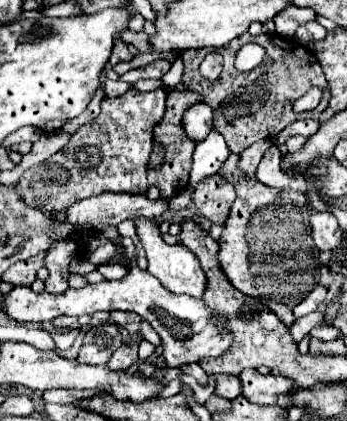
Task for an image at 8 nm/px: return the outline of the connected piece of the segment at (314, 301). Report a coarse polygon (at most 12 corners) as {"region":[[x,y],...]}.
{"region":[[313,289],[301,305],[293,309],[297,317],[305,317],[325,301],[327,289]]}

